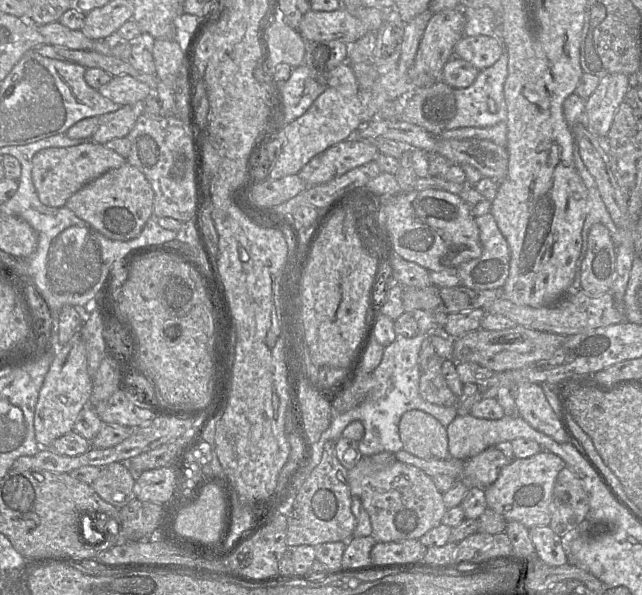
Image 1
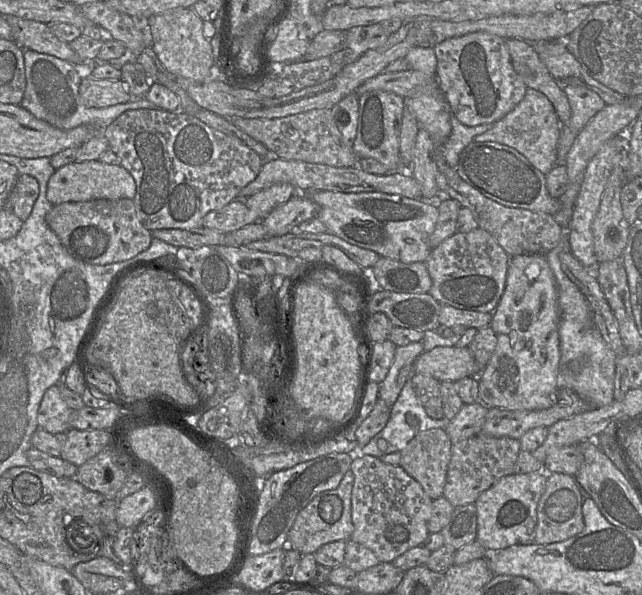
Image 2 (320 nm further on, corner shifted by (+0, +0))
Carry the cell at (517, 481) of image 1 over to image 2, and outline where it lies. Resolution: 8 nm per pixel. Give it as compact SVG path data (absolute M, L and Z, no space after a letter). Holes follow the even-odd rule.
M546 472L511 474L497 480L475 501L477 509L476 540L489 551L499 551L512 545L534 543L536 510L547 482Z

